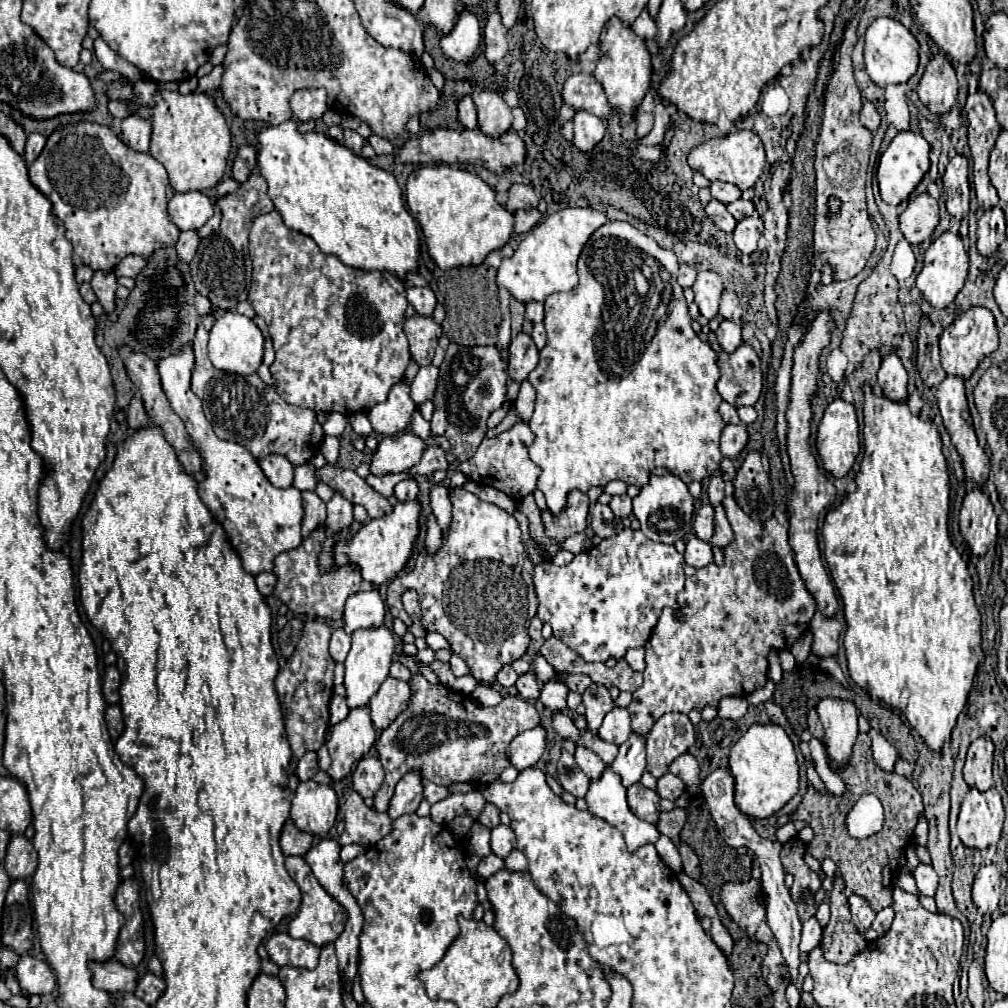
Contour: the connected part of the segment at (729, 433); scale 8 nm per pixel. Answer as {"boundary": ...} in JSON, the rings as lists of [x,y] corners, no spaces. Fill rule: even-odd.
{"boundary":[[[726,425],[722,431],[722,439],[720,439],[720,451],[724,457],[738,457],[740,451],[746,447],[748,443],[748,433],[746,433],[746,425]]]}

